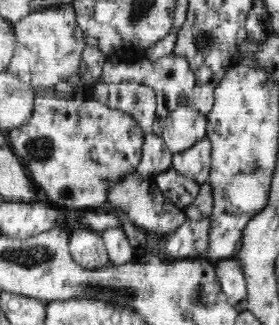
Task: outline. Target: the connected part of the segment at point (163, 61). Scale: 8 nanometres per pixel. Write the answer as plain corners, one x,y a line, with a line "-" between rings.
174,53
158,58
156,62
144,56
129,60
107,59
103,64
100,82
108,84
123,84
127,82
145,84
156,93
156,119
153,125
154,135
160,137
168,116
183,102
187,102
195,87
195,76
189,62
183,56

